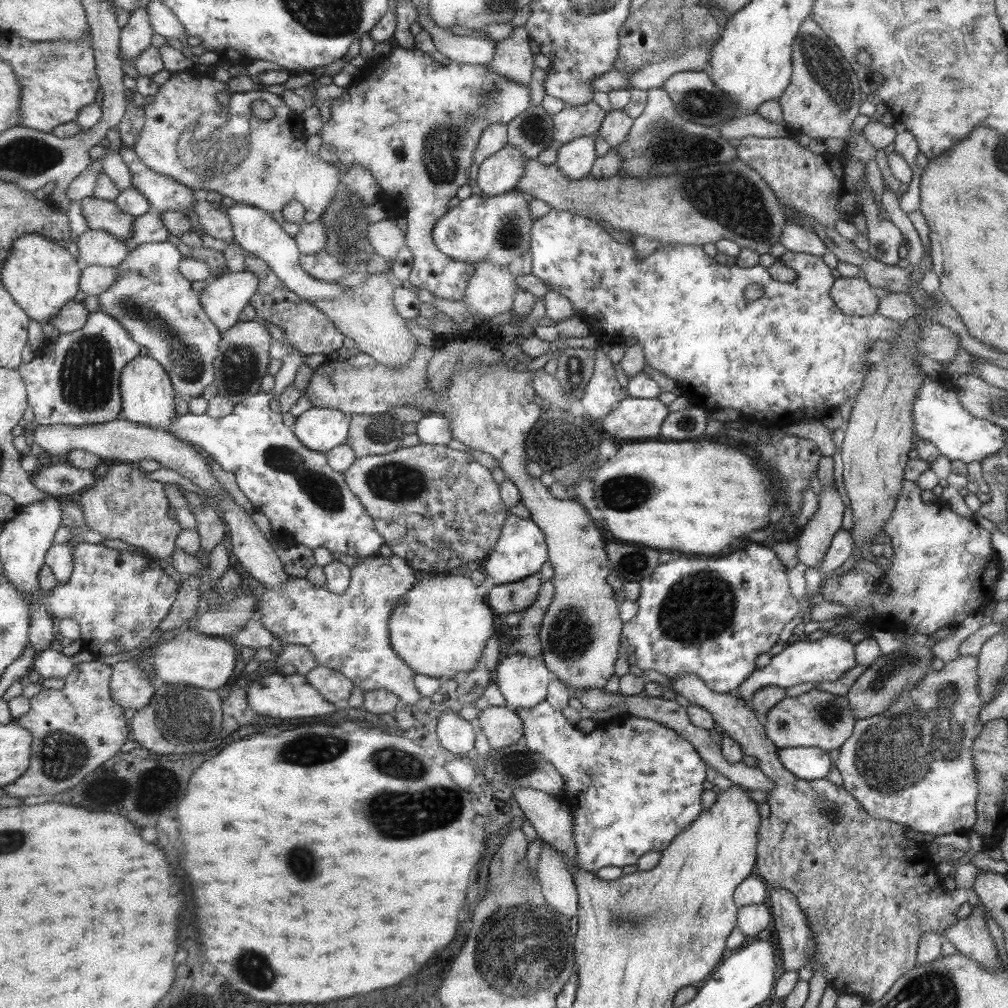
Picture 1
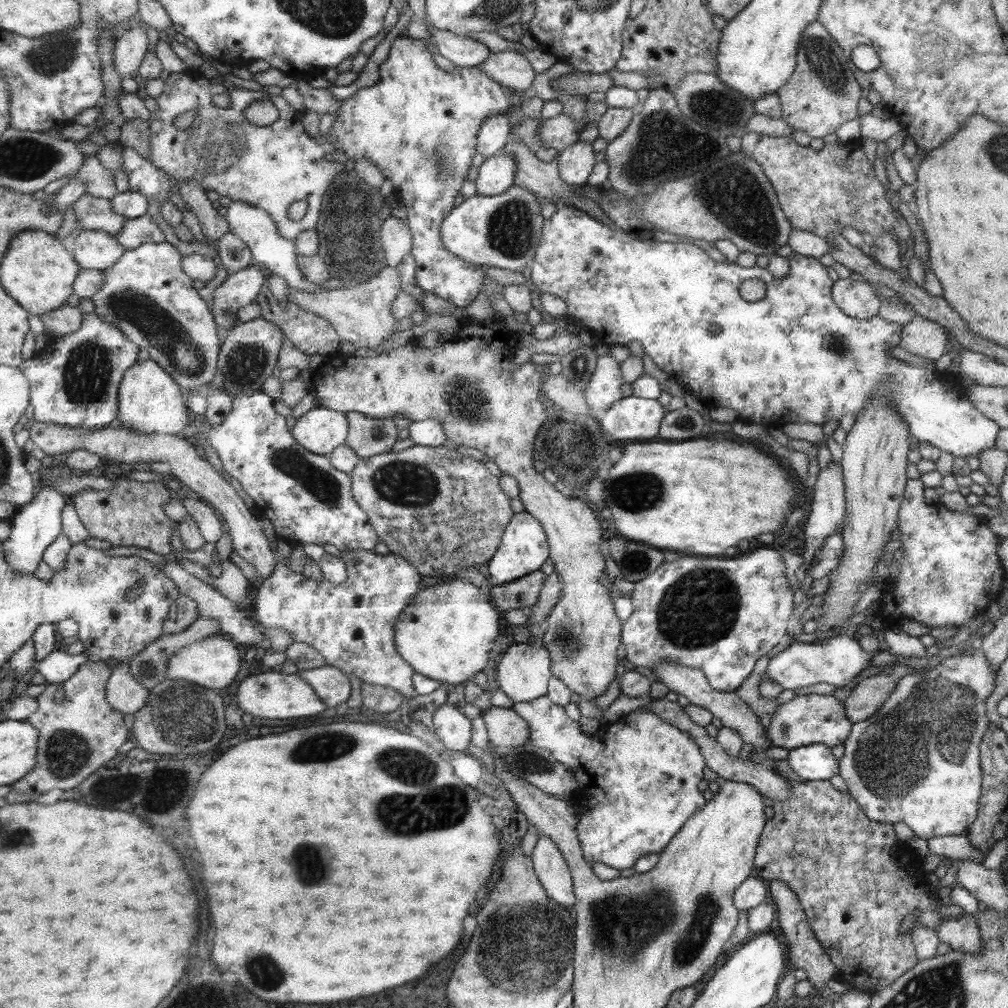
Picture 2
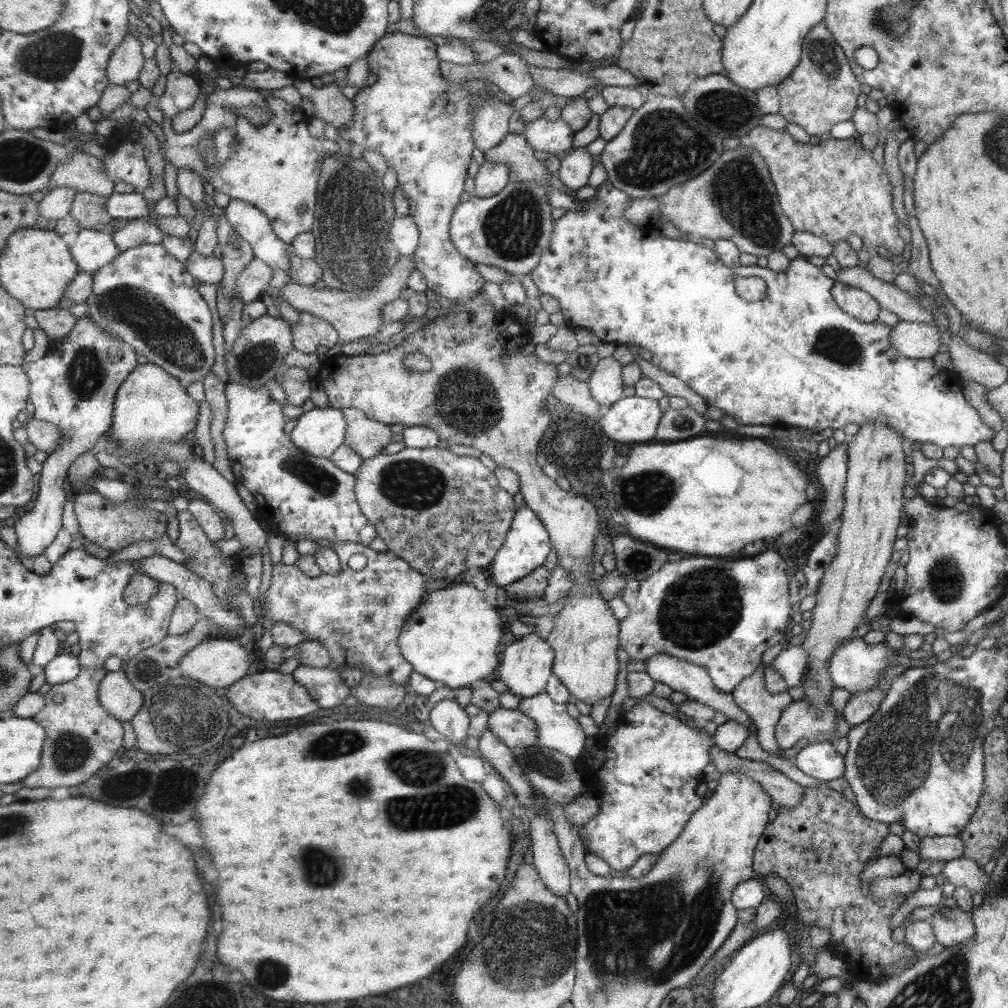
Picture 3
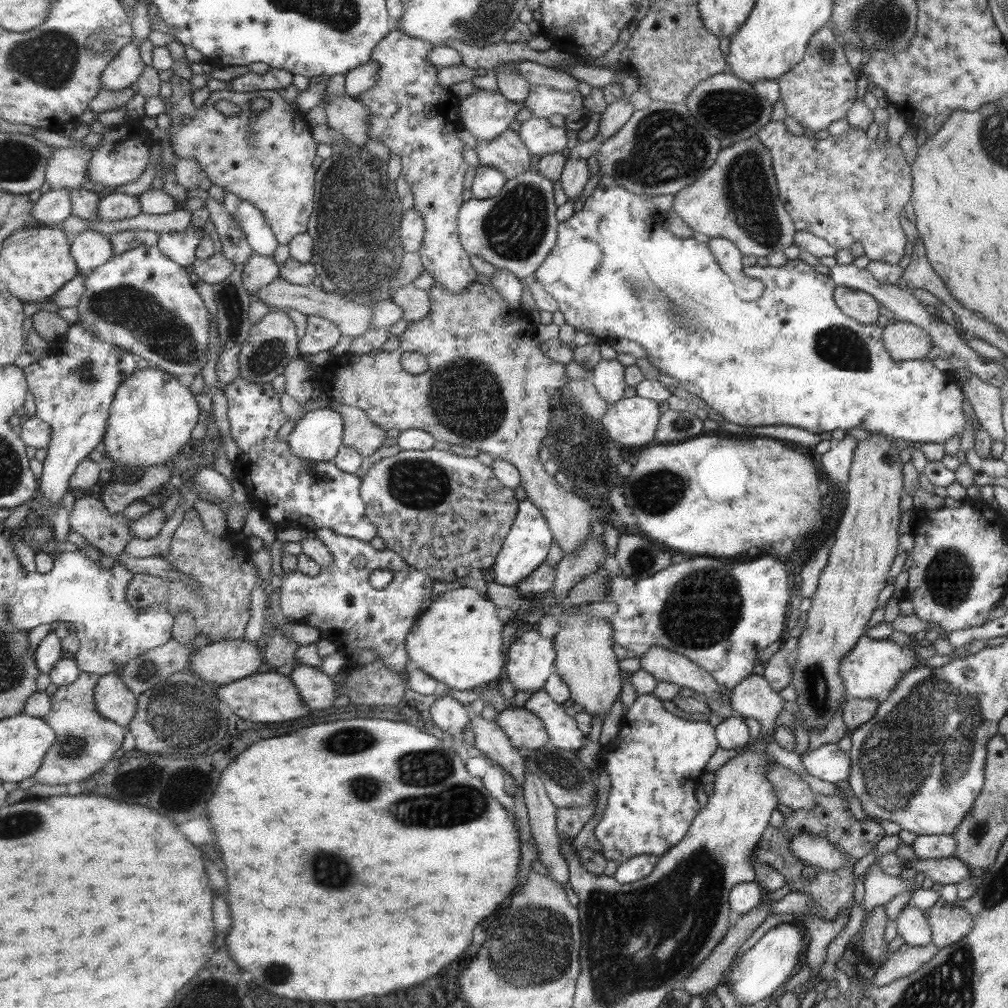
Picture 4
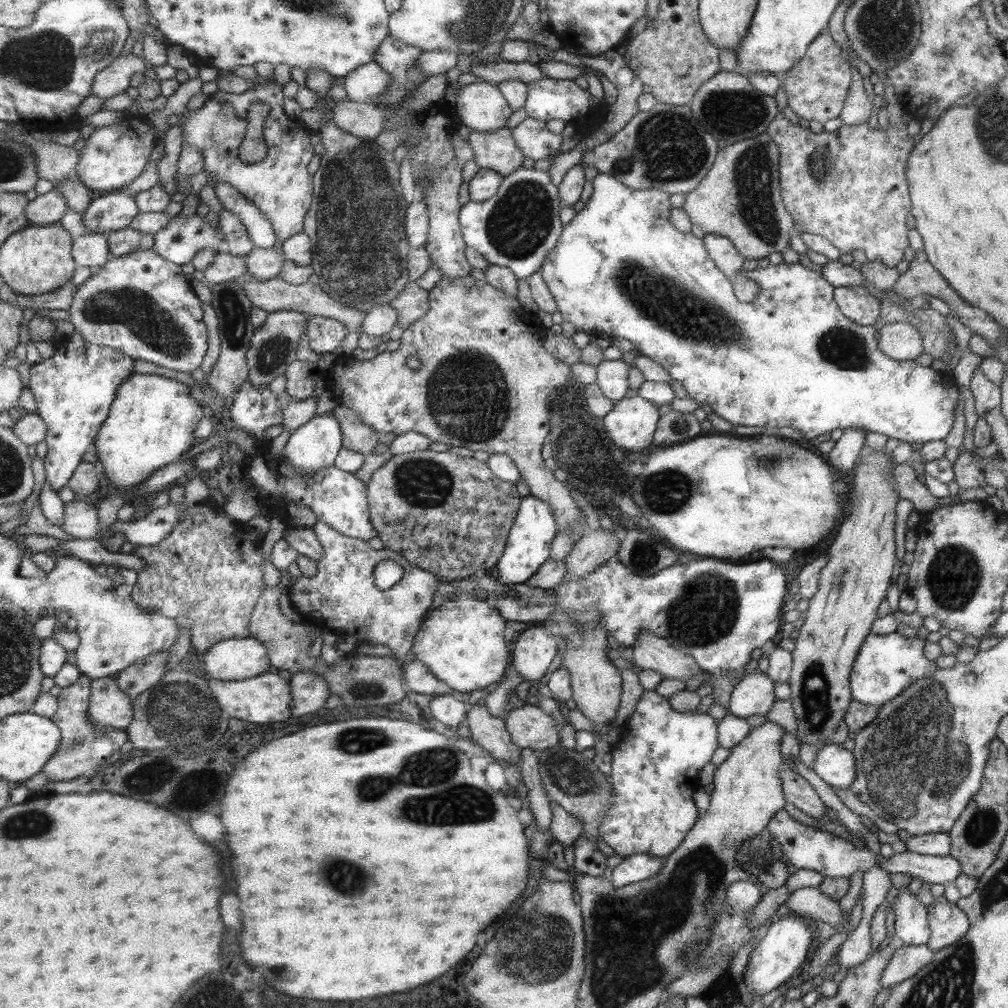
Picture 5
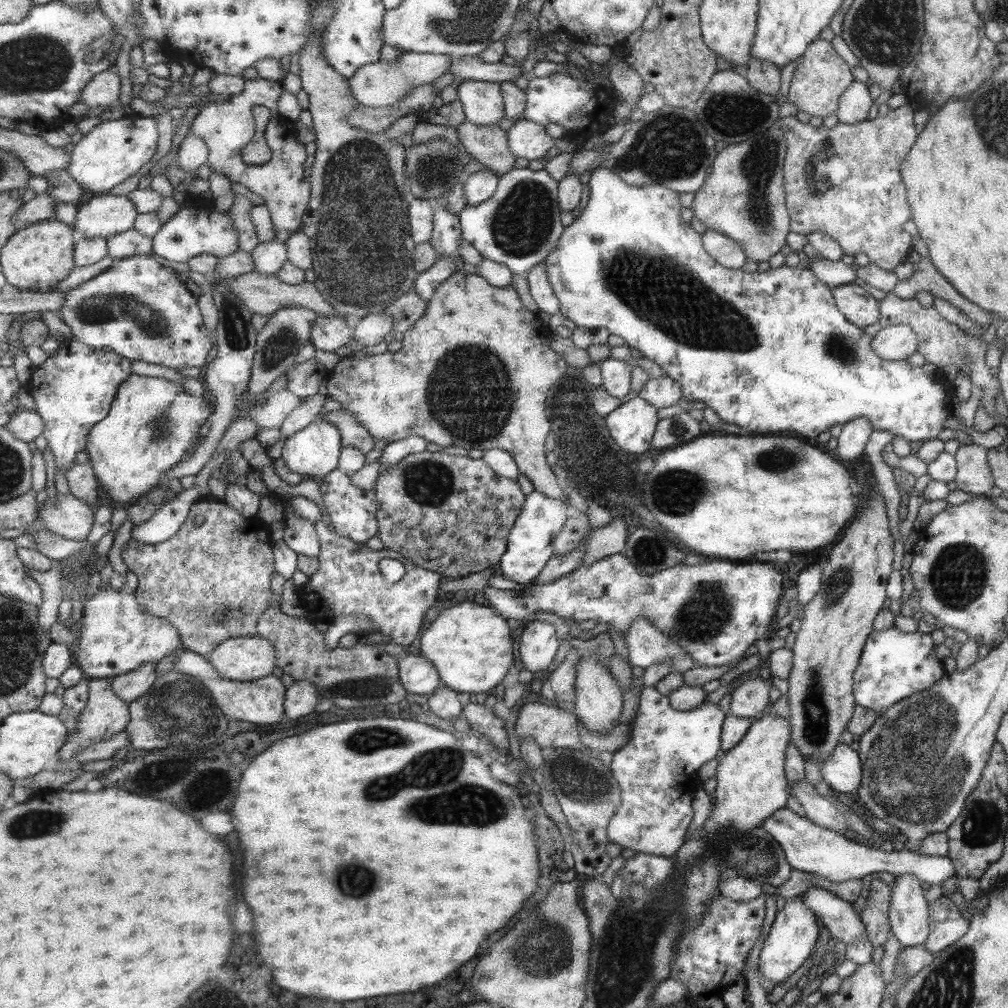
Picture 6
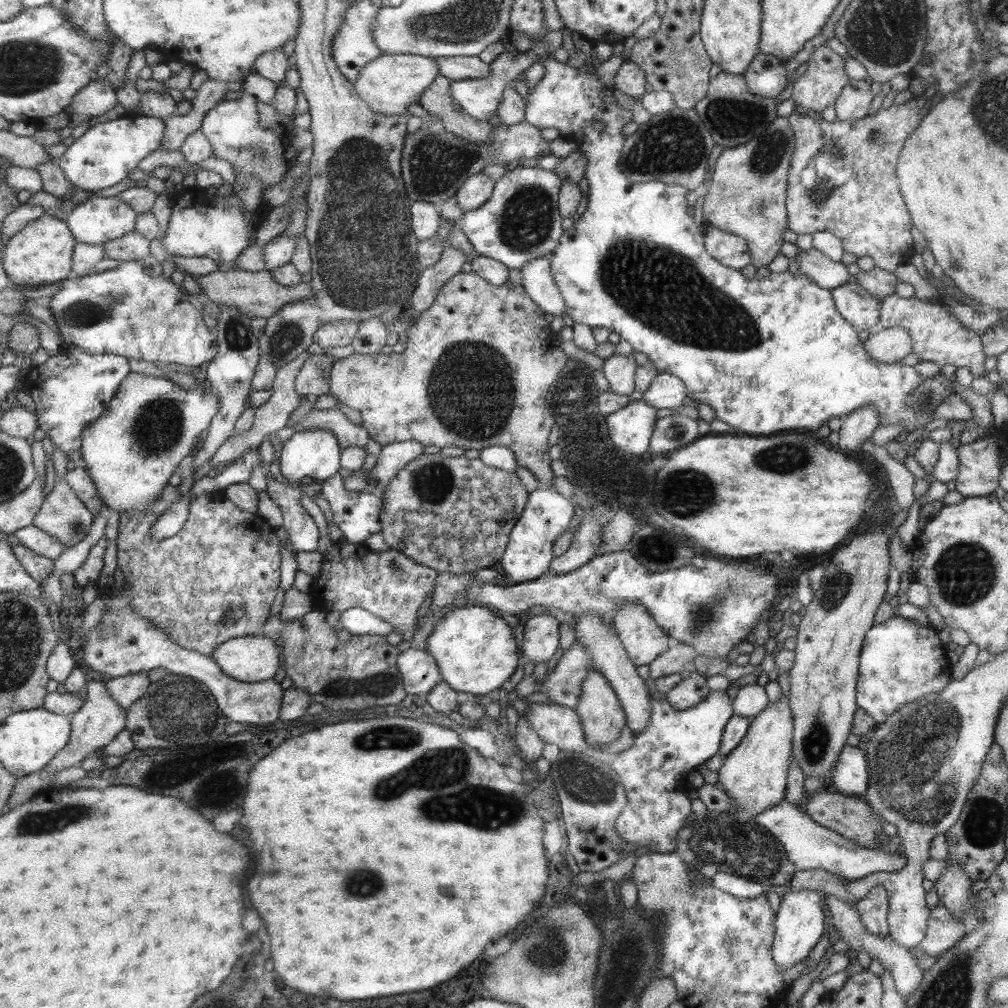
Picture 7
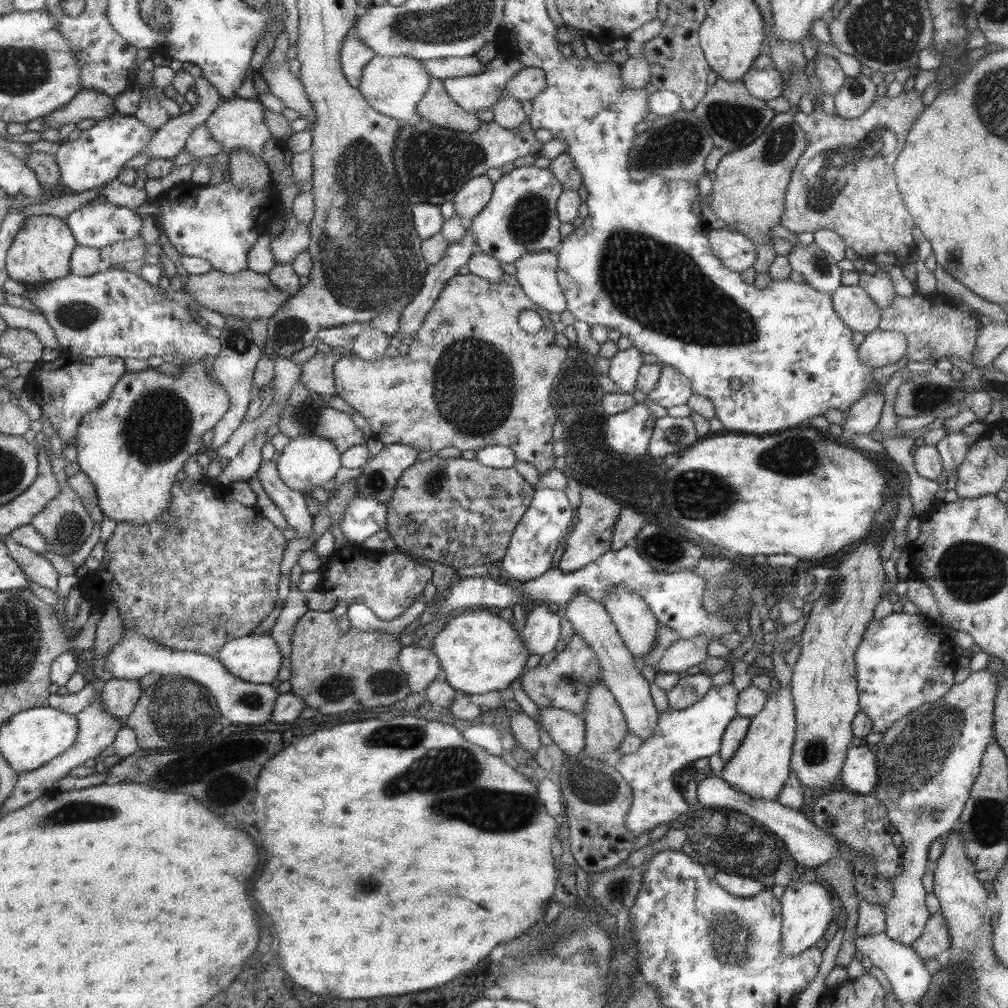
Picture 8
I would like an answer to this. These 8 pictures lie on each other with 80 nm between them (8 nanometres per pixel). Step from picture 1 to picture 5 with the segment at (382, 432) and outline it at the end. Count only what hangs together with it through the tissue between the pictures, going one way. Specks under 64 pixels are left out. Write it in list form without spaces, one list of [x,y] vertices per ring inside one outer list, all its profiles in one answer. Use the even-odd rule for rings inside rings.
[[[337,404],[331,413],[339,422],[343,434],[343,448],[359,452],[361,455],[371,454],[373,446],[377,444],[379,434],[349,407]]]

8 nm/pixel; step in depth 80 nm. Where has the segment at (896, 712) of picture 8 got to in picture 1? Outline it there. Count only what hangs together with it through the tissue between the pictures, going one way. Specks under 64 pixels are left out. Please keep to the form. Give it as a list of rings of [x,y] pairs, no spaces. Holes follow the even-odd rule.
[[[825,635],[823,638],[813,641],[807,638],[803,641],[787,644],[781,652],[770,658],[767,666],[754,670],[751,676],[747,677],[733,693],[748,702],[757,690],[767,686],[785,689],[809,682],[819,684],[826,680],[827,683],[830,683],[841,678],[853,666],[856,666],[855,646],[848,638],[844,639],[837,635]]]

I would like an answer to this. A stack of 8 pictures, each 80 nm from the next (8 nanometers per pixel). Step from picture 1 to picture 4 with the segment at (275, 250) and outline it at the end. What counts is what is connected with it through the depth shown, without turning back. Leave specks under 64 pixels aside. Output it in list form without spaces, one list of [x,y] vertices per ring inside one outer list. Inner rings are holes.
[[[224,190],[223,207],[231,220],[241,228],[249,246],[257,254],[273,257],[278,245],[265,218],[249,203]]]

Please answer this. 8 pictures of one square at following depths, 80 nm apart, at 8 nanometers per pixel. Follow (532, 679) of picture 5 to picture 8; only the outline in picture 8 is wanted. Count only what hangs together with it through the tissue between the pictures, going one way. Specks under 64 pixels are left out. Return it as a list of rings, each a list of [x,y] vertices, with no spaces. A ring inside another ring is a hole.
[[[534,603],[533,609],[525,613],[521,638],[529,651],[541,657],[553,649],[559,638],[559,616],[543,603]]]

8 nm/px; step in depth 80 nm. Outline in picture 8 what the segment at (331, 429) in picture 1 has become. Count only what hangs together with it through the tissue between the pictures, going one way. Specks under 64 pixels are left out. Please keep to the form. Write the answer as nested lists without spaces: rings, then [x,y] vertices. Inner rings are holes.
[[[311,435],[298,436],[291,438],[289,444],[279,452],[279,456],[275,460],[276,469],[281,482],[287,488],[301,493],[311,492],[313,488],[332,481],[340,466],[340,453],[328,438]]]

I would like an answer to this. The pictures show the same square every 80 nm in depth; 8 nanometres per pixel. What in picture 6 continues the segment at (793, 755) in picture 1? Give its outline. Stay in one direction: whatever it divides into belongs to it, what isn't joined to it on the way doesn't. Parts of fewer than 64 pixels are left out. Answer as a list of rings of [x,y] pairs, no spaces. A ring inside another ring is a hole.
[[[838,744],[819,769],[823,781],[841,798],[854,797],[862,784],[860,757],[849,745]]]

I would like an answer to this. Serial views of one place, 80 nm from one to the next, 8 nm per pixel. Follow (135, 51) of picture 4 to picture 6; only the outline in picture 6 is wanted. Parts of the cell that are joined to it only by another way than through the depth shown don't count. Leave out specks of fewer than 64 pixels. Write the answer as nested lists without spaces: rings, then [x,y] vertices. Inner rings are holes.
[[[111,68],[97,74],[97,77],[89,82],[81,94],[80,102],[85,103],[87,107],[109,110],[118,106],[119,96],[121,96],[121,78],[116,68]]]

